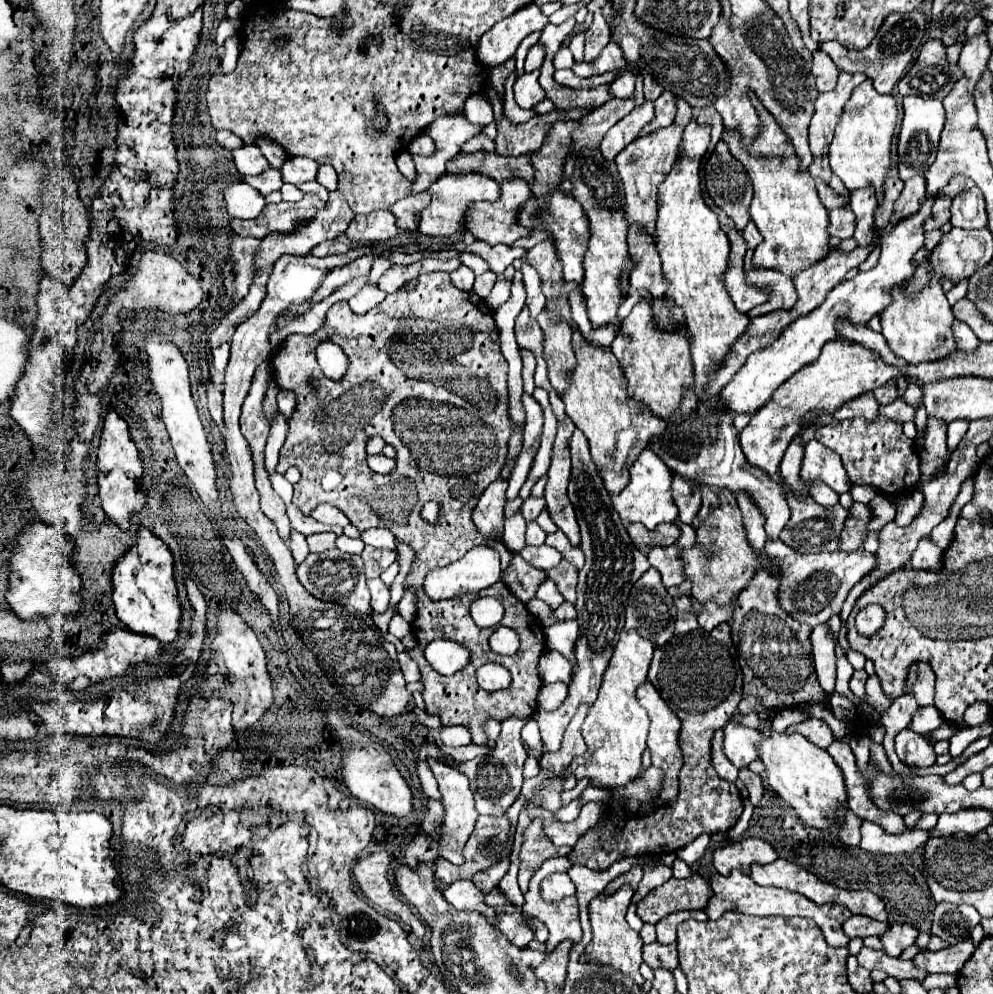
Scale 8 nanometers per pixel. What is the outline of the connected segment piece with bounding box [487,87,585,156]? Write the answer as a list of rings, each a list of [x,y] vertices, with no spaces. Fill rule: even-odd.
[[[488,87],[487,94],[491,100],[491,106],[495,110],[495,118],[499,120],[495,150],[497,150],[497,154],[503,154],[503,156],[521,156],[521,154],[535,152],[537,146],[541,146],[543,138],[547,136],[547,132],[555,120],[559,120],[559,118],[577,120],[585,114],[585,108],[575,108],[569,112],[553,110],[547,114],[537,114],[535,120],[527,120],[525,124],[511,124],[503,116],[503,107],[496,91],[492,87]],[[511,148],[515,148],[515,150],[511,150]]]

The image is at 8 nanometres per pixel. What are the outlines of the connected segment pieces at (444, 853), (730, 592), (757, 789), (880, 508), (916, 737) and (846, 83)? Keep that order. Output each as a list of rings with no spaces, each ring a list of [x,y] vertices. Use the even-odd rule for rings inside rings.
[[[427,758],[427,764],[431,768],[431,772],[435,774],[435,780],[439,784],[441,790],[441,802],[445,806],[445,816],[443,816],[443,824],[441,824],[441,838],[439,838],[439,856],[449,860],[451,864],[463,864],[463,846],[469,838],[469,834],[475,828],[475,822],[479,818],[479,812],[475,810],[475,802],[473,802],[473,794],[469,788],[469,780],[465,778],[465,774],[461,774],[459,770],[437,762],[435,758]]]
[[[721,488],[717,496],[719,496],[719,506],[715,506],[705,520],[699,520],[699,518],[693,520],[691,526],[697,532],[695,546],[691,546],[689,550],[683,550],[681,566],[683,566],[685,578],[691,580],[693,584],[691,588],[693,596],[701,604],[705,604],[707,600],[713,600],[715,604],[723,606],[731,602],[733,596],[737,596],[737,592],[749,584],[749,580],[757,572],[757,566],[771,568],[775,576],[779,574],[779,570],[773,560],[769,560],[765,554],[753,552],[753,548],[749,546],[735,494],[729,488]]]
[[[747,768],[739,770],[739,780],[743,780],[743,784],[747,786],[747,792],[749,792],[749,802],[757,808],[759,806],[759,800],[763,798],[763,784],[761,784],[761,776],[749,772]]]
[[[877,496],[875,500],[871,500],[871,506],[873,506],[873,522],[869,522],[869,532],[881,530],[885,522],[891,522],[895,518],[895,504],[885,496]]]
[[[903,730],[897,734],[895,752],[909,766],[933,766],[935,764],[933,746],[925,742],[921,734],[915,734],[911,730]]]
[[[839,72],[839,82],[833,92],[823,92],[815,100],[815,116],[809,126],[809,146],[813,152],[813,164],[809,166],[811,176],[819,176],[825,184],[831,180],[831,168],[827,162],[827,148],[833,140],[833,130],[839,122],[843,104],[849,100],[853,88],[861,84],[865,74]]]

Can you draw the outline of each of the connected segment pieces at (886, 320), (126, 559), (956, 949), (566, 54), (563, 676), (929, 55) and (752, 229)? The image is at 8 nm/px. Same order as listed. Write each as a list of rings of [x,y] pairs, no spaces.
[[[931,272],[931,282],[915,296],[909,296],[905,288],[907,288],[907,282],[905,286],[901,286],[901,290],[893,290],[893,302],[879,314],[883,336],[887,338],[889,348],[905,362],[931,362],[955,352],[957,346],[951,330],[955,316],[941,288],[941,278]]]
[[[139,526],[135,546],[131,546],[117,560],[111,580],[117,618],[129,630],[137,634],[155,636],[163,644],[169,644],[177,638],[181,608],[177,602],[177,586],[173,578],[173,556],[169,548],[157,536],[153,536],[153,532]]]
[[[969,940],[965,942],[959,942],[945,950],[939,950],[939,952],[931,952],[931,950],[923,950],[915,956],[915,964],[917,968],[923,968],[927,972],[949,972],[949,974],[955,974],[961,970],[961,966],[965,964],[965,960],[971,958],[975,946]]]
[[[559,48],[557,54],[553,58],[555,68],[571,68],[573,66],[573,54],[569,48]]]
[[[547,650],[539,662],[539,674],[543,682],[567,682],[571,678],[571,664],[555,650]]]
[[[927,40],[911,70],[901,78],[899,94],[943,100],[961,76],[959,66],[947,64],[943,42]]]
[[[749,222],[749,224],[747,224],[747,228],[743,230],[743,238],[745,238],[745,242],[747,242],[747,248],[749,248],[749,250],[753,250],[753,248],[761,242],[761,234],[759,234],[757,226],[753,226],[753,222]]]

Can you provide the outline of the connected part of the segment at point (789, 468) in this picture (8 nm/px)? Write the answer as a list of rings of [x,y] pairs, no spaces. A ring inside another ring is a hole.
[[[798,435],[788,446],[783,457],[783,462],[779,466],[779,476],[783,476],[787,480],[787,484],[791,484],[799,494],[807,492],[807,488],[801,484],[801,478],[799,478],[803,452],[805,452],[805,444],[803,444],[803,438]]]

